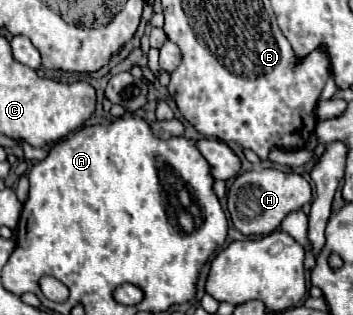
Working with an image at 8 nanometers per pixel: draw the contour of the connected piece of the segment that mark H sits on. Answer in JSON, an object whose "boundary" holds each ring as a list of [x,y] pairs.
{"boundary":[[[263,168],[263,170],[249,170],[241,172],[229,192],[227,192],[227,210],[231,214],[233,226],[243,236],[267,236],[275,232],[281,224],[281,220],[295,210],[301,210],[305,204],[309,204],[313,198],[311,184],[295,172],[281,172],[275,168]]]}

